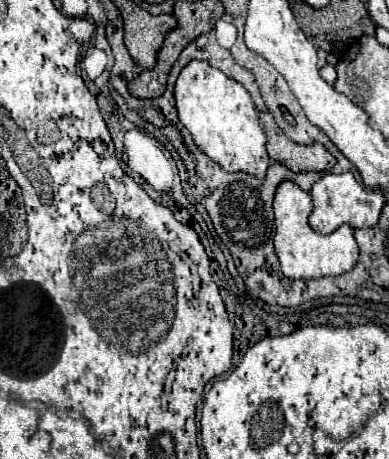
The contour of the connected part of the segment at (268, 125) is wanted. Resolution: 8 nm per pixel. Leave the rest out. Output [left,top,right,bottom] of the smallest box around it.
[260,112,336,172]

